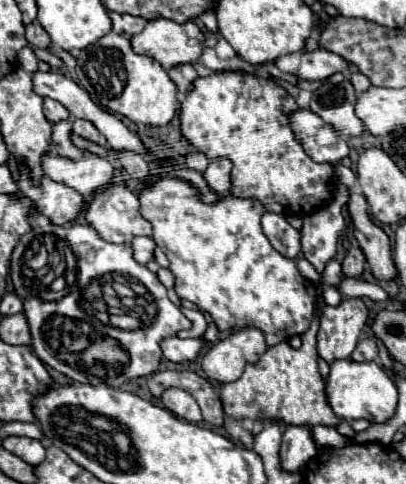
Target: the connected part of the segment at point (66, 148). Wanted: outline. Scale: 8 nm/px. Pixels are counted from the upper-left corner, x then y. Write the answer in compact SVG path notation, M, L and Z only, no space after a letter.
M61 120L53 126L53 152L71 160L79 160L83 158L83 150L75 148L75 144L71 142L71 124L73 120Z

